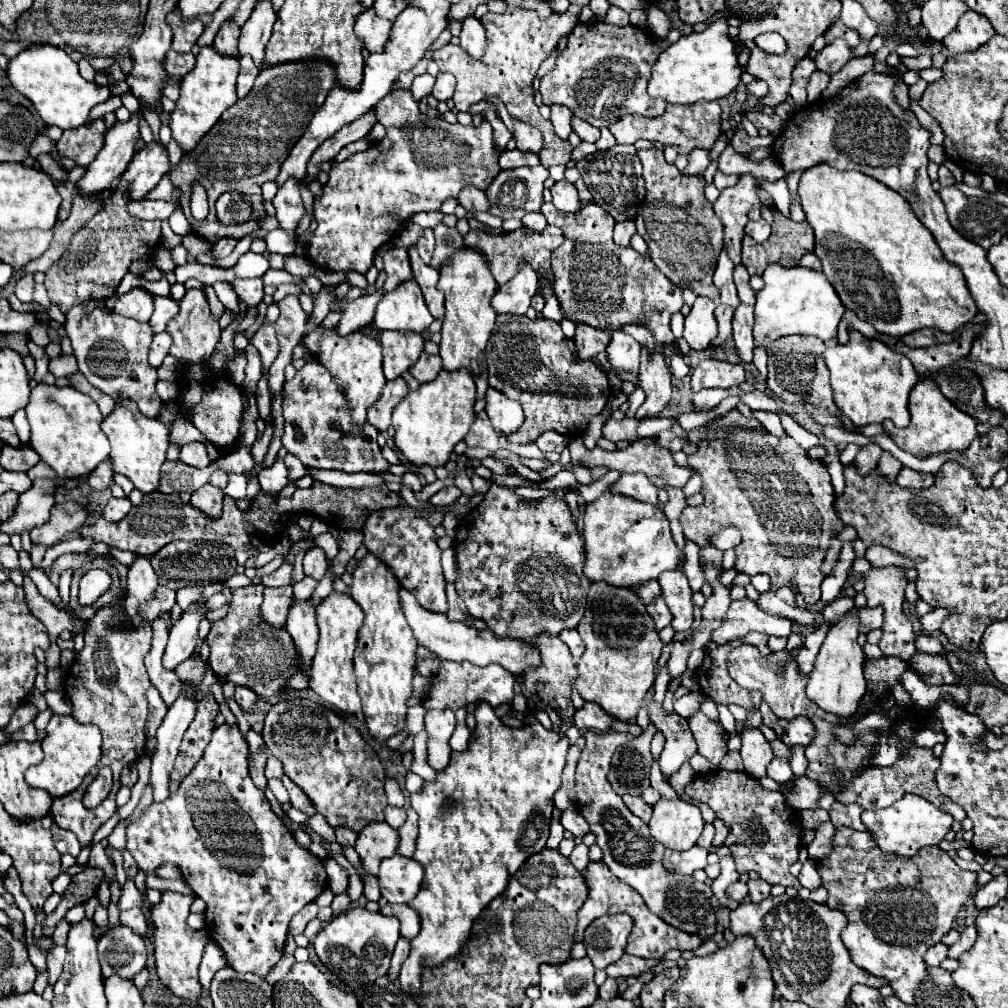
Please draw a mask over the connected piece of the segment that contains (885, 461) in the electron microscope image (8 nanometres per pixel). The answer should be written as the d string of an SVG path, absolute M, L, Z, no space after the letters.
M883 451L881 459L879 459L879 465L877 465L879 473L883 473L883 475L893 483L895 477L897 477L897 473L901 471L901 467L903 467L903 465L901 465L889 451Z

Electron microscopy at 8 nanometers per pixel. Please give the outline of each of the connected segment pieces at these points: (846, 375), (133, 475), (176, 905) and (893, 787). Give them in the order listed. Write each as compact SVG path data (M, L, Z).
M849 331L847 343L837 343L825 351L825 363L831 371L831 387L835 405L853 421L863 427L869 423L883 423L891 419L897 427L909 425L909 391L917 385L919 377L911 361L877 339L867 339L859 331Z
M117 401L115 409L103 419L101 429L111 443L109 457L113 459L113 471L125 475L135 485L135 489L143 493L155 491L159 487L159 471L165 461L171 424L161 423L159 419L147 419L141 415L137 405L133 405L133 401Z
M163 891L161 903L151 905L151 923L153 923L153 945L155 945L155 965L157 965L157 975L163 985L171 989L181 999L187 1001L197 1001L201 993L201 983L199 983L199 963L203 949L207 945L207 939L197 935L193 929L187 927L187 915L189 915L189 905L193 897L189 895L179 895L173 891Z
M911 747L891 767L865 769L859 777L855 777L849 785L845 785L841 789L841 793L837 795L837 801L841 801L841 803L857 803L863 809L883 809L883 807L889 807L891 803L895 803L897 799L901 799L905 793L913 793L913 795L919 795L919 797L931 801L935 807L951 813L955 821L963 821L965 819L965 811L961 809L961 805L957 805L955 801L949 801L949 797L945 797L937 789L935 771L937 771L939 766L940 759L933 755L931 749Z

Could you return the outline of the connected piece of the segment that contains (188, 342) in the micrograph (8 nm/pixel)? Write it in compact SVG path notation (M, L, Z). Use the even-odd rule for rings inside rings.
M201 289L185 291L185 295L181 299L181 311L175 319L169 321L167 331L173 337L169 355L175 357L177 361L183 361L183 363L207 363L213 357L215 347L217 347L219 337L221 337L219 321L211 315L209 301Z

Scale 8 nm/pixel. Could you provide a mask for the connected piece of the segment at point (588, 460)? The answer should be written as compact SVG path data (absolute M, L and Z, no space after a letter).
M580 436L574 437L568 444L571 453L571 462L581 464L585 467L607 467L607 469L615 469L619 473L645 473L653 485L661 487L683 487L687 483L687 479L691 477L691 471L685 467L679 467L673 461L673 455L665 449L657 449L657 445L651 439L641 439L639 443L631 443L627 449L615 449L615 451L603 451L599 447L587 451Z

